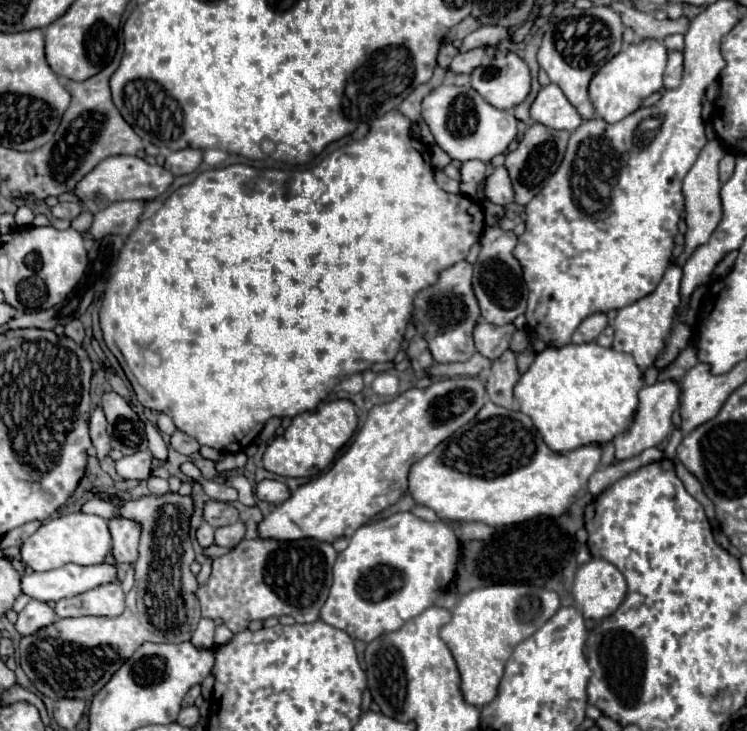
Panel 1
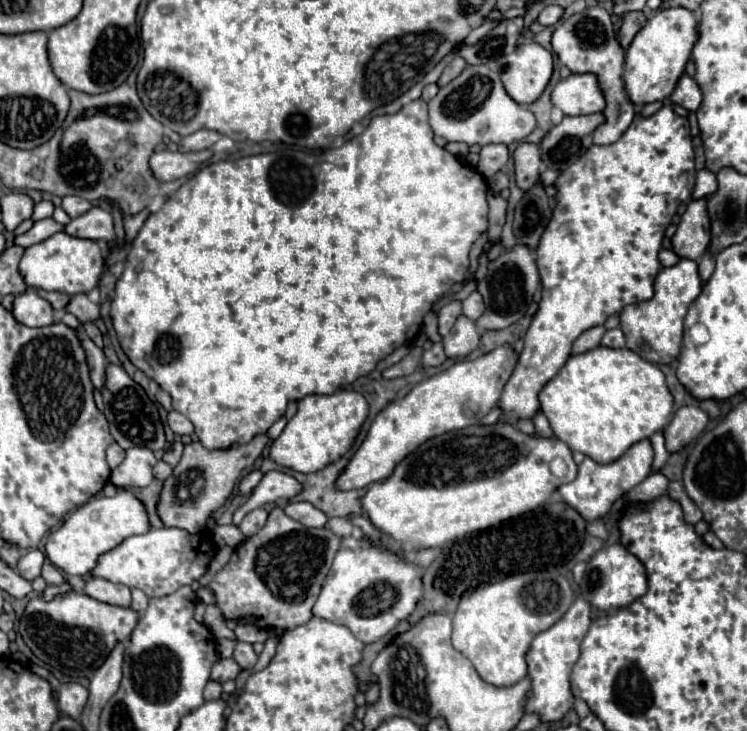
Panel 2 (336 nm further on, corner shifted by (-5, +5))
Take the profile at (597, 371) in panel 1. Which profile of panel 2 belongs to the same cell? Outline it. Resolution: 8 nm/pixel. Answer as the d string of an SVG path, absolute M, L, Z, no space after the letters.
M597 346L595 350L573 354L561 372L543 386L539 402L559 440L571 450L607 464L617 460L631 444L669 424L673 396L667 390L663 372L637 352Z

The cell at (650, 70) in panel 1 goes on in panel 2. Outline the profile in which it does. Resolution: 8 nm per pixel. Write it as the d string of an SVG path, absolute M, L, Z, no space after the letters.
M667 8L657 12L647 24L635 34L631 46L625 50L623 82L629 100L635 106L643 106L655 100L665 100L671 96L685 64L691 56L691 48L697 40L697 26L693 12L687 8Z

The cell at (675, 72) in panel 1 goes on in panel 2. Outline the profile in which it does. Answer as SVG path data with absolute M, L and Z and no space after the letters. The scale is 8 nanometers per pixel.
M683 74L673 90L673 94L669 96L675 104L687 108L687 110L697 110L701 104L701 90L699 84L695 82L695 78L691 78L689 74Z

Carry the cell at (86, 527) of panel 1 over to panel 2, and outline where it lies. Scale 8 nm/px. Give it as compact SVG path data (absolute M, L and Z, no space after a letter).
M119 490L113 498L93 498L79 506L55 532L49 534L45 544L45 556L63 572L85 576L93 570L99 554L113 550L125 538L133 534L145 534L149 530L149 520L143 504L129 492Z

